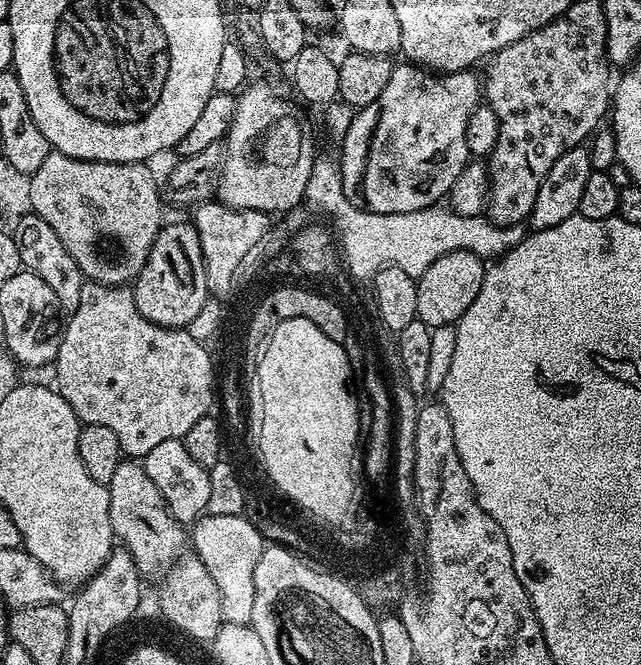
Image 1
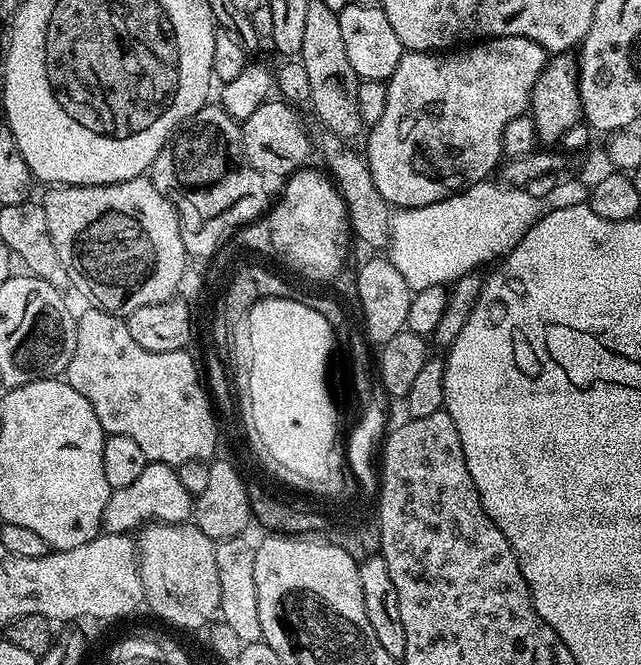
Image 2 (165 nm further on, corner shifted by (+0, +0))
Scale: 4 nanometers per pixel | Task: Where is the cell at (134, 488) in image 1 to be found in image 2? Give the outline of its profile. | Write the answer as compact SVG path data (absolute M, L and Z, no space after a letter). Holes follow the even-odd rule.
M159 522L145 523L144 527L138 532L138 555L140 563L144 566L144 584L147 585L148 598L156 611L162 616L166 616L169 620L174 620L180 624L202 624L215 611L217 595L220 592L220 583L218 582L218 562L216 561L217 545L206 534L202 534L202 530L196 528L195 523L185 522L183 524L161 524Z

